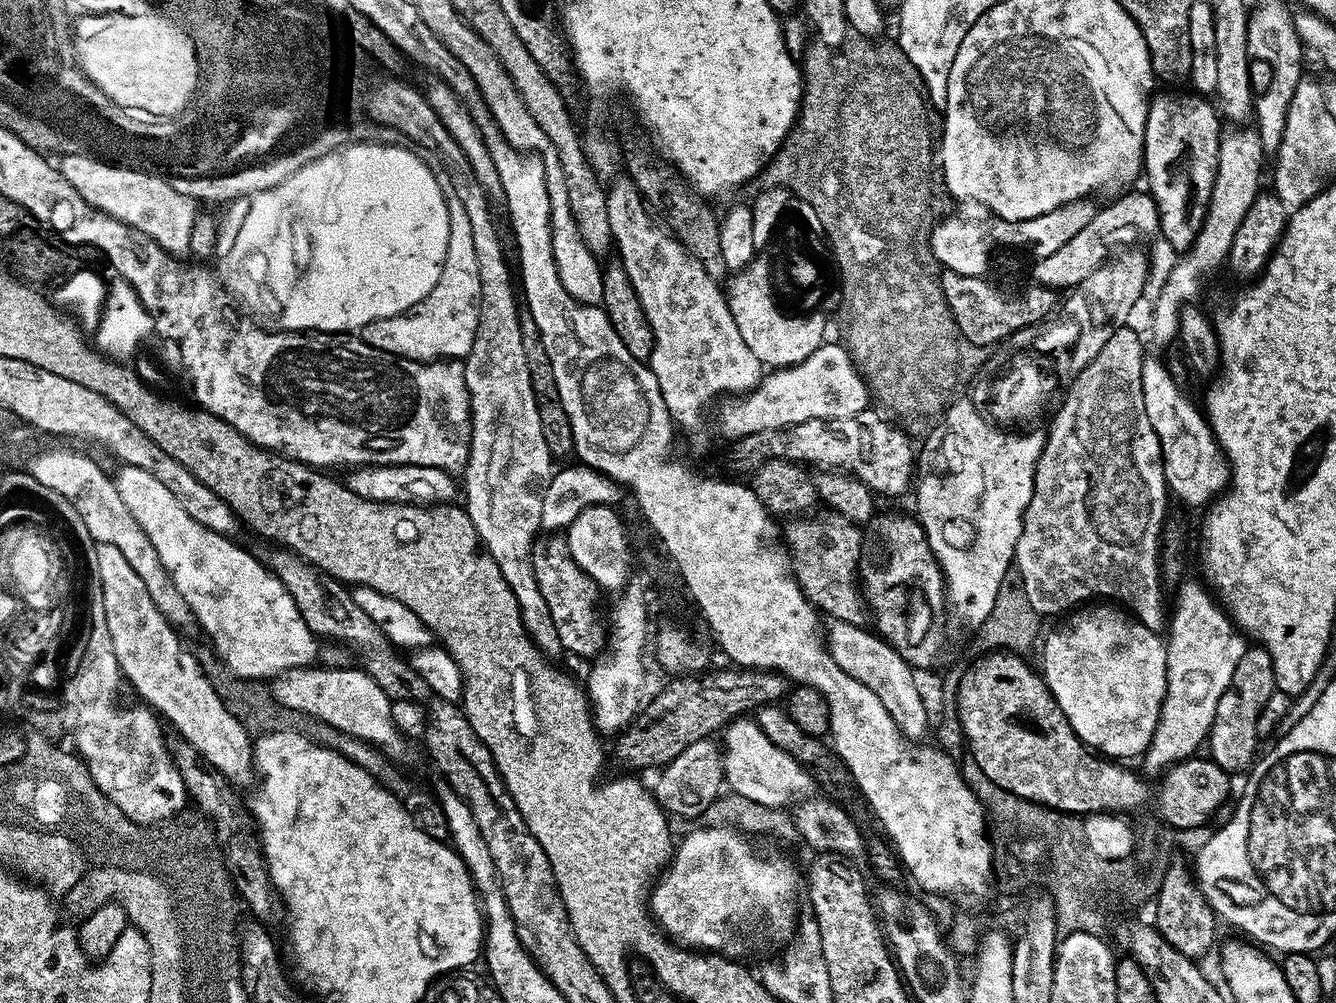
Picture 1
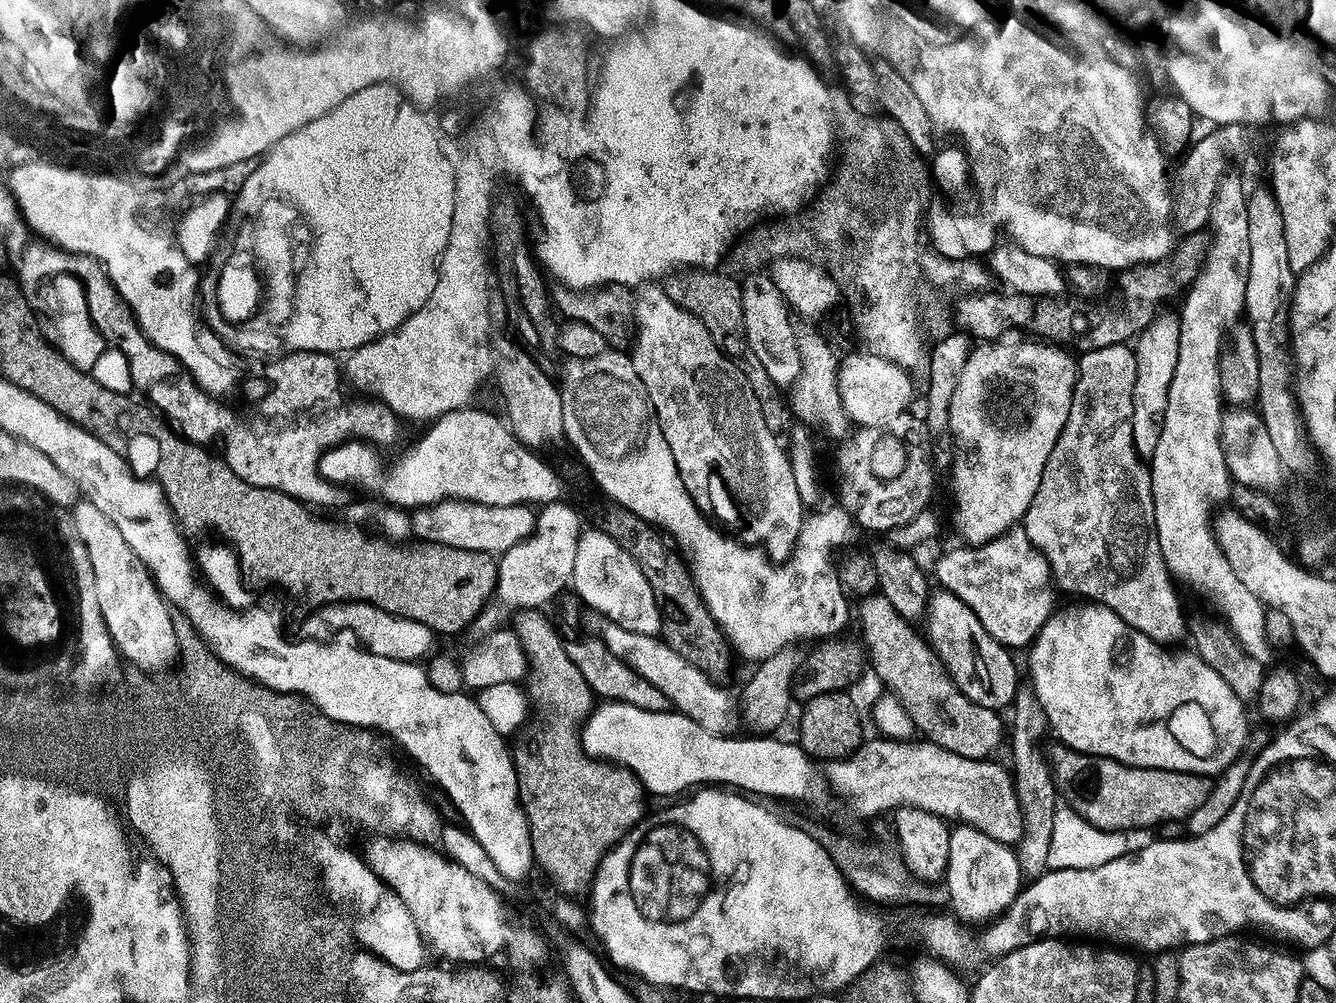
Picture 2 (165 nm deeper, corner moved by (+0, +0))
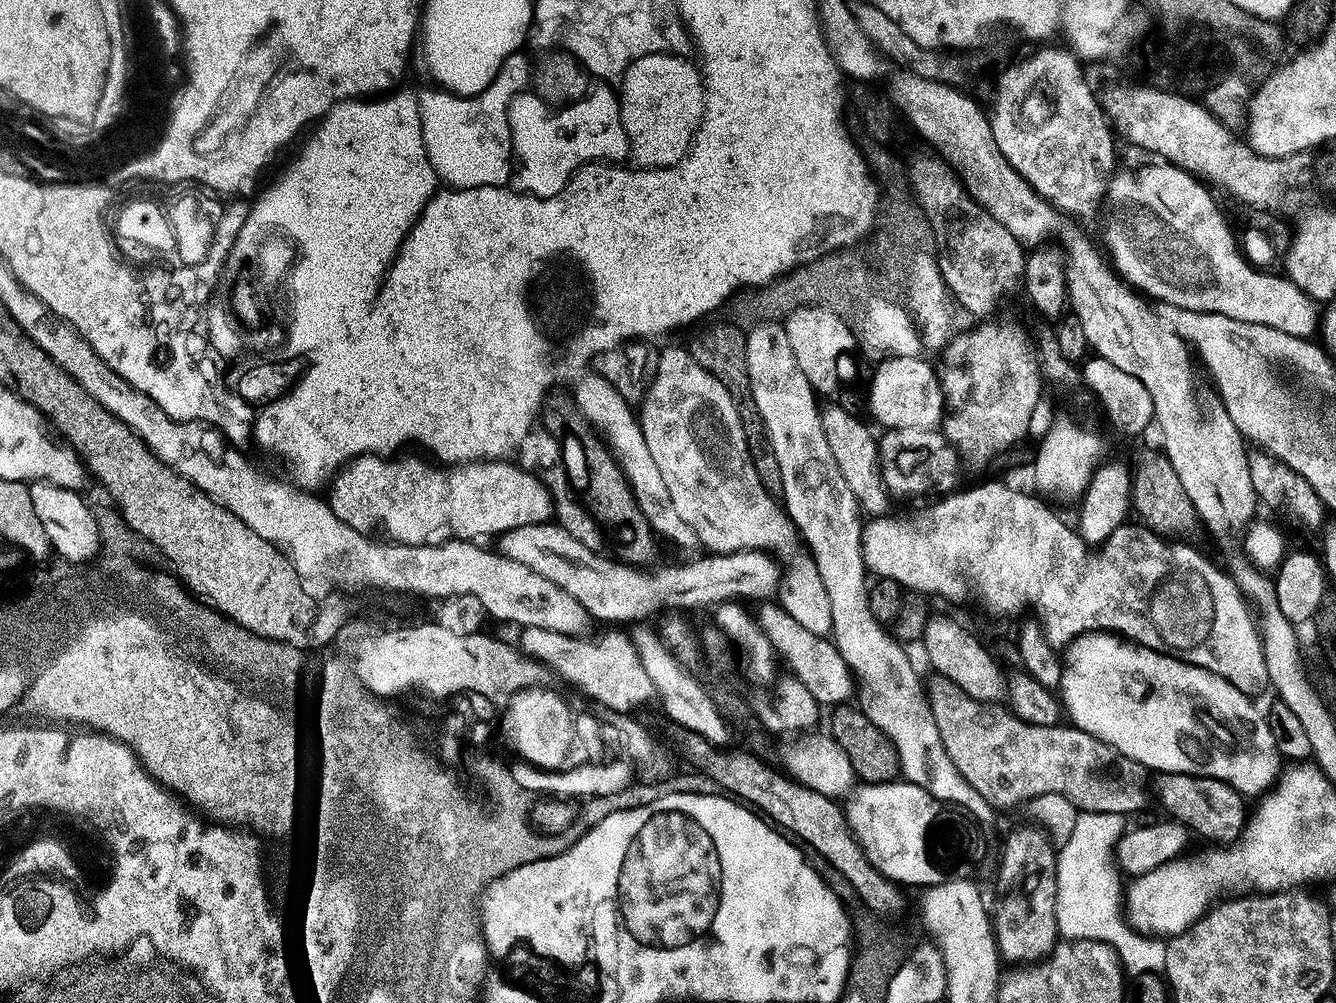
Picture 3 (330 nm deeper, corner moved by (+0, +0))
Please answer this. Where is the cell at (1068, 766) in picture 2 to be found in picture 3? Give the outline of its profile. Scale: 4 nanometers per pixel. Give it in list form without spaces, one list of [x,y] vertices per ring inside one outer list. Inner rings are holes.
[[[1161,772],[1154,780],[1154,796],[1169,812],[1171,819],[1183,824],[1189,833],[1205,836],[1220,846],[1239,840],[1246,823],[1245,797],[1226,782],[1209,776],[1191,776],[1185,772]]]

